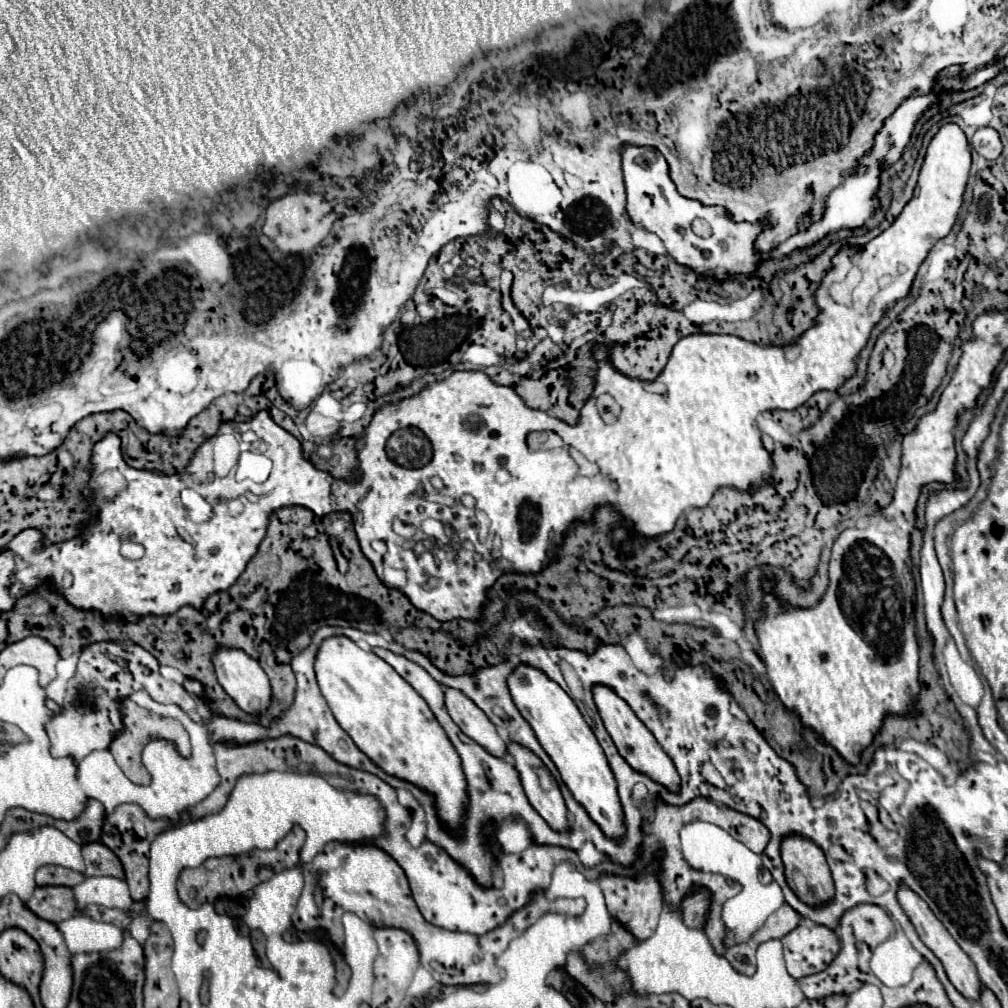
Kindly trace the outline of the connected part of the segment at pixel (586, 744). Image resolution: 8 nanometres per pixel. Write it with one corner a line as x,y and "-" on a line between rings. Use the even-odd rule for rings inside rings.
518,664
516,670
508,676
508,690
522,718
534,730
538,742
556,764
564,784
574,794
574,798
584,806
588,816
604,830
606,836
620,838
624,832
624,812
616,792
616,780
604,750
600,748
592,728
582,718
574,700
560,688
560,684
550,680
542,670
528,664
-
522,676
526,676
526,680
522,680

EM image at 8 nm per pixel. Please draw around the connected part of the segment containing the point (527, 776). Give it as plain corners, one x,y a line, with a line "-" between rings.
508,742
508,754
514,758
514,768
520,774
524,792
534,806
534,810
554,828
554,830
568,830
566,820
566,804
556,784
556,778
550,770
542,764
542,760
528,748

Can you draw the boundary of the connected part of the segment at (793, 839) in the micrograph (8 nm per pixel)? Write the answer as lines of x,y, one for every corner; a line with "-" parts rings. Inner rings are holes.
788,834
780,844
786,866
786,880
802,902
818,906
834,894
834,882
824,858
824,852
810,838
-
796,878
804,884
796,884
-
804,886
804,888
802,888

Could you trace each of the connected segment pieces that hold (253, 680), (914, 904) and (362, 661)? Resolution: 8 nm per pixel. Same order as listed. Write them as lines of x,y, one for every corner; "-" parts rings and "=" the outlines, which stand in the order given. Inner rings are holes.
216,648
212,652
218,682
244,712
262,712
270,704
270,682
260,664
240,648
=
898,884
896,896
898,896
900,906
902,906
904,912
908,914
910,922
914,924
914,928
916,928
920,940
942,960
942,964
944,964
944,968
946,968
946,974
948,974
950,982
956,986
956,990
958,990
960,994
964,994
966,998
970,998
970,1000
980,1000
980,998
976,998
976,994
980,994
980,978
978,978
976,966
974,966
972,960
964,954
964,950
956,944
956,940
948,934
948,930
944,928
944,924
934,916
934,912
930,910
930,906
928,906
914,890
910,890
910,888
904,886
904,884
=
346,636
324,638
314,668
322,696
354,744
384,772
434,794
440,822
448,822
448,828
456,830
456,822
464,814
464,772
460,756
426,700
388,662
358,648

